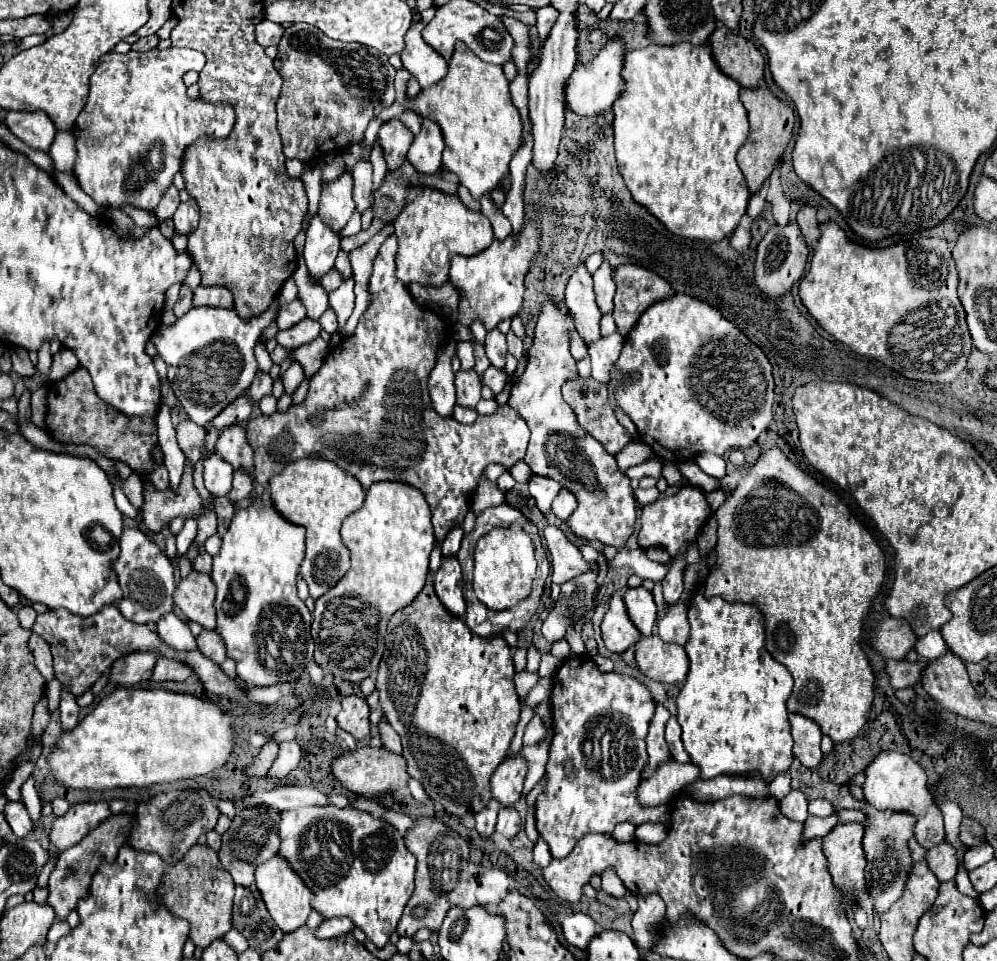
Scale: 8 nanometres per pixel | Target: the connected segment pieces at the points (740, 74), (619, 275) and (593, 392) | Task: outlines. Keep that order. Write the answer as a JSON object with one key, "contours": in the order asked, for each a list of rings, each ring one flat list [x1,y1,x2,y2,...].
{"contours":[[[717,26,709,38,711,52,719,62,719,68,735,78,741,86,757,88,763,72,765,58,755,44,751,44,745,36,727,30,725,26]],[[637,264,617,266,615,284,617,294,613,318,621,336,627,336,631,332,633,324,645,312,645,308,671,294,671,286,665,278]],[[575,378,575,380,565,382,565,386,563,386,563,398,573,408,573,412,577,414,579,426,583,430,587,430,595,440,599,440,609,454,613,454,613,456,619,454,619,450,623,450,623,446,627,446,631,442,629,432,619,424,619,420,615,418,615,412,609,406,607,386,605,384,595,382,593,378,589,378,589,380]]]}

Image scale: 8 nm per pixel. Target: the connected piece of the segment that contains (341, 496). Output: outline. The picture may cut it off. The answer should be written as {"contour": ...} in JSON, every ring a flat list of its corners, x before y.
{"contour":[[301,458,287,464,277,476,271,478,269,490,275,508,289,522,307,528,307,552,299,574,307,582,311,598,319,598,351,568,351,554,347,554,347,546,343,546,339,530,347,514,361,508,365,490,353,474,347,474,347,470,331,460,317,458]]}

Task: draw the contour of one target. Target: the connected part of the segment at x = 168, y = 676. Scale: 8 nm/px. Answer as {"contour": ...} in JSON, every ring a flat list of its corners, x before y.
{"contour":[[157,658,157,664,153,668,153,676,151,680,173,680,173,682,183,682,187,680,191,674,189,666,183,666,183,662,175,662,173,658]]}

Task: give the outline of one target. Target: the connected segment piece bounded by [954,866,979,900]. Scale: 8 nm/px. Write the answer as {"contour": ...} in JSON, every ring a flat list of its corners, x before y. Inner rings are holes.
{"contour":[[958,867,957,874,955,876,955,883,957,884,957,889,967,896,971,896,972,898,979,899,979,894,973,888,968,872,963,867]]}

